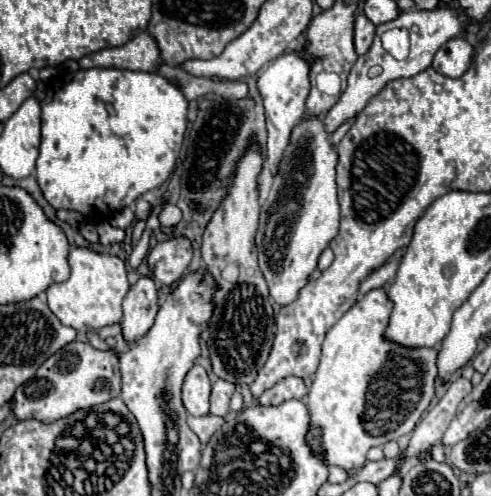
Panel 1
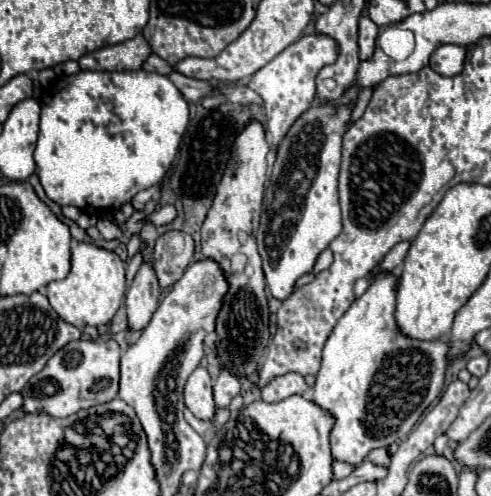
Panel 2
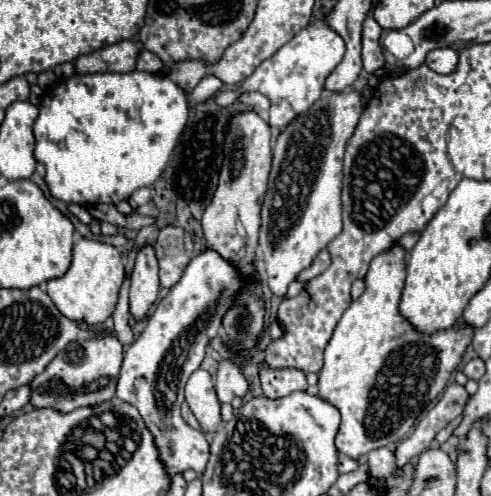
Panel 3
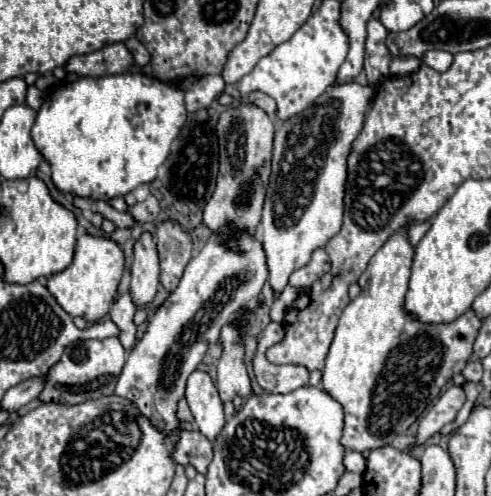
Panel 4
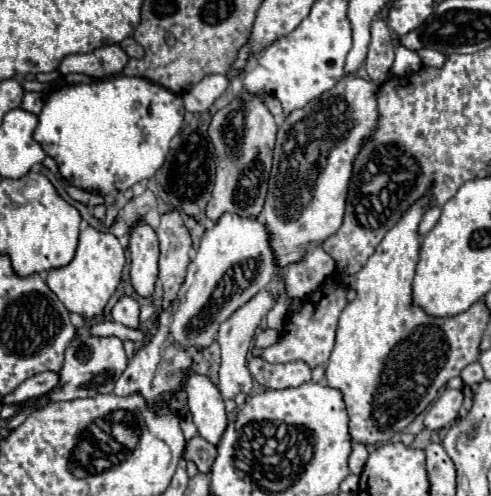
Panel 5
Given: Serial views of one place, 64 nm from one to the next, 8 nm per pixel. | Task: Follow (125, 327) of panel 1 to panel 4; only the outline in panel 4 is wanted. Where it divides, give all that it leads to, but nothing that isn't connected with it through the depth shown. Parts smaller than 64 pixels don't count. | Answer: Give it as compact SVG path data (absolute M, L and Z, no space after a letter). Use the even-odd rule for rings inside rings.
M142 232L134 242L134 260L132 260L132 300L138 308L144 308L156 294L158 286L158 250L154 244L154 236L150 232Z

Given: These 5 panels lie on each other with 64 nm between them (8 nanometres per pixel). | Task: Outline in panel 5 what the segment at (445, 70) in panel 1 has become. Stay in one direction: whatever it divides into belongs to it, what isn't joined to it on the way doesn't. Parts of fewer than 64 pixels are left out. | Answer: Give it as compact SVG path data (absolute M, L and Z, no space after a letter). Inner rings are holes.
M420 48L418 56L422 58L424 66L434 66L434 68L438 68L440 64L444 64L444 60L446 60L444 54L440 54L440 52L432 50L432 48Z

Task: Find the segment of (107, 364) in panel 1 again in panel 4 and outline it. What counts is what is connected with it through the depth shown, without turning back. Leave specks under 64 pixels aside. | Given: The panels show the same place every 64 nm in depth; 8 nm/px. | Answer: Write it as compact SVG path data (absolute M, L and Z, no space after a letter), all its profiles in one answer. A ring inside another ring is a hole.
M118 338L72 342L64 350L60 364L52 366L52 370L46 374L48 384L44 392L40 394L40 400L60 402L60 404L80 404L84 400L96 400L100 396L110 396L114 394L114 386L124 368L124 362L126 362L126 350L120 346Z

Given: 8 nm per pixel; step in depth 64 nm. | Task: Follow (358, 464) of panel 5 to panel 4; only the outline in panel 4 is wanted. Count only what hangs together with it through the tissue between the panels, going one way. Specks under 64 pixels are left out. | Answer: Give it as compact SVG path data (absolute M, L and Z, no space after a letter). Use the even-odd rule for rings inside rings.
M346 450L344 466L346 466L350 472L358 472L358 474L362 474L362 472L364 472L364 468L366 468L366 458L364 458L364 454L362 454L362 452Z

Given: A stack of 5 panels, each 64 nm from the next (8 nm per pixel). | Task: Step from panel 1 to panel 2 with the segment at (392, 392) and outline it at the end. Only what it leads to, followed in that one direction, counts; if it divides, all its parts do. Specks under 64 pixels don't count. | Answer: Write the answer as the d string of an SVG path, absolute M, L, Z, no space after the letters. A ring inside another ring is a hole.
M372 272L370 288L352 302L346 314L334 326L330 338L324 344L322 368L316 374L314 402L336 416L336 428L332 430L330 444L332 456L358 466L366 454L374 448L386 448L392 442L400 442L412 426L418 422L422 412L438 398L444 388L446 368L450 366L450 346L446 340L414 340L398 330L396 312L396 286L398 276L394 272Z

